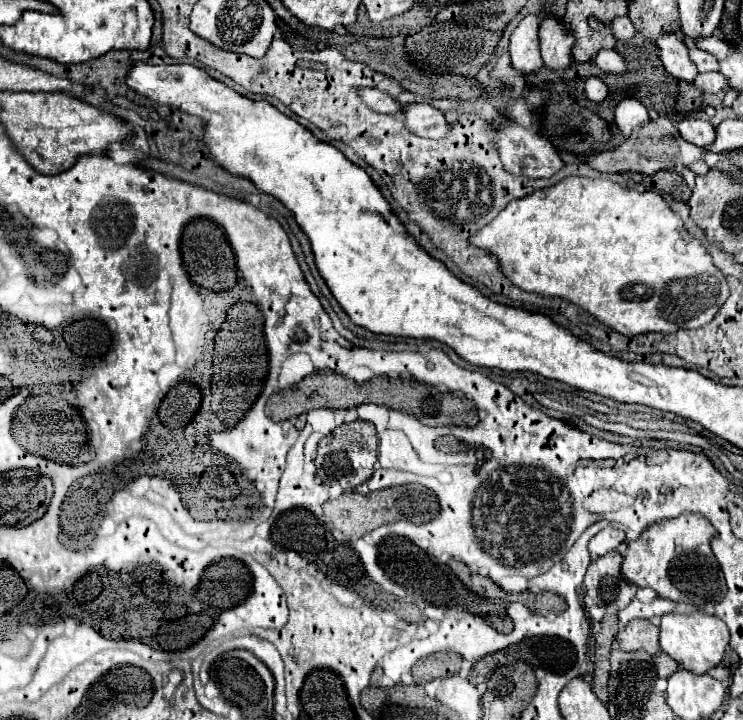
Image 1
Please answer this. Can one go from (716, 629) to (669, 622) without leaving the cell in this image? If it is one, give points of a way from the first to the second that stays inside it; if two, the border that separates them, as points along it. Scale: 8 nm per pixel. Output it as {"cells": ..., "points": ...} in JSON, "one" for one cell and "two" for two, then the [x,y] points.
{"cells":"one","points":[[716,634],[687,634]]}

